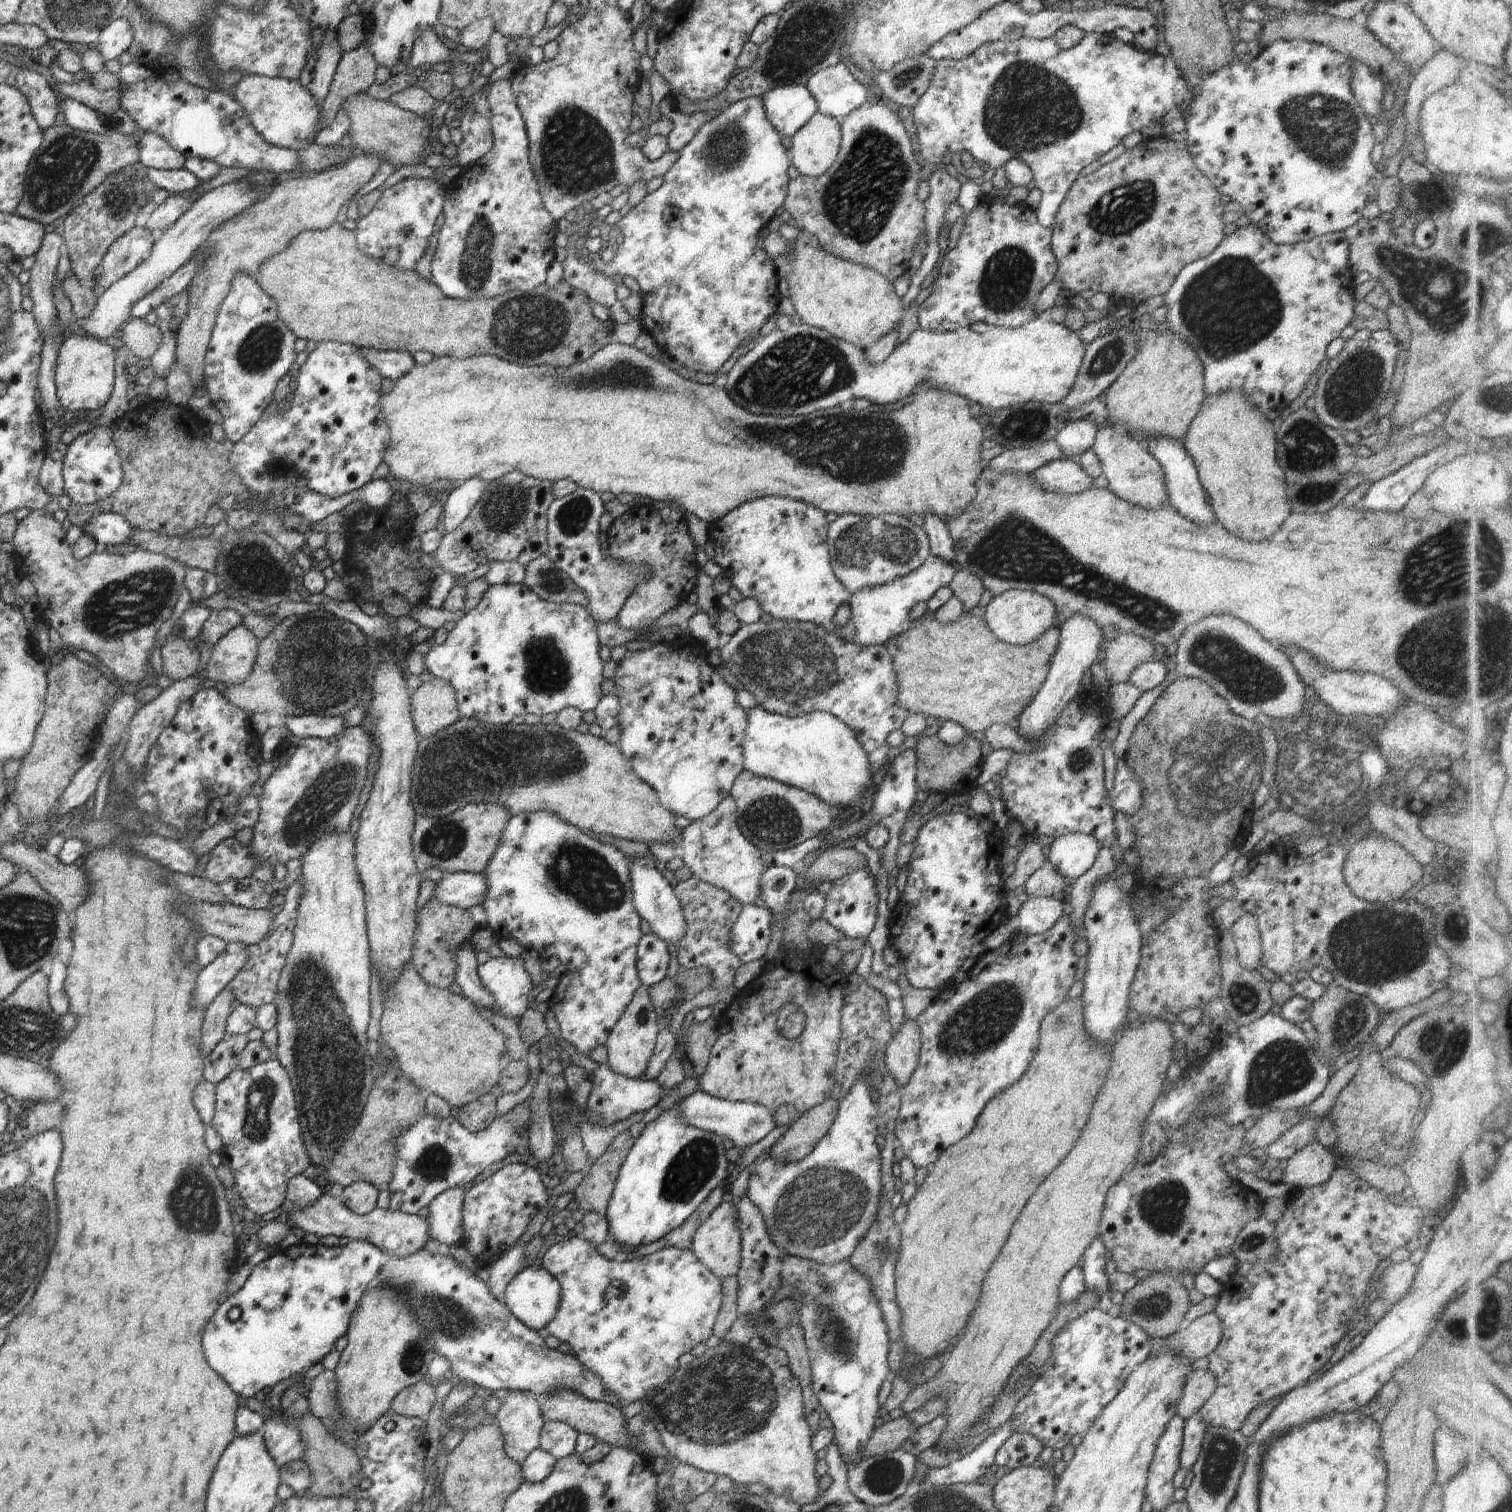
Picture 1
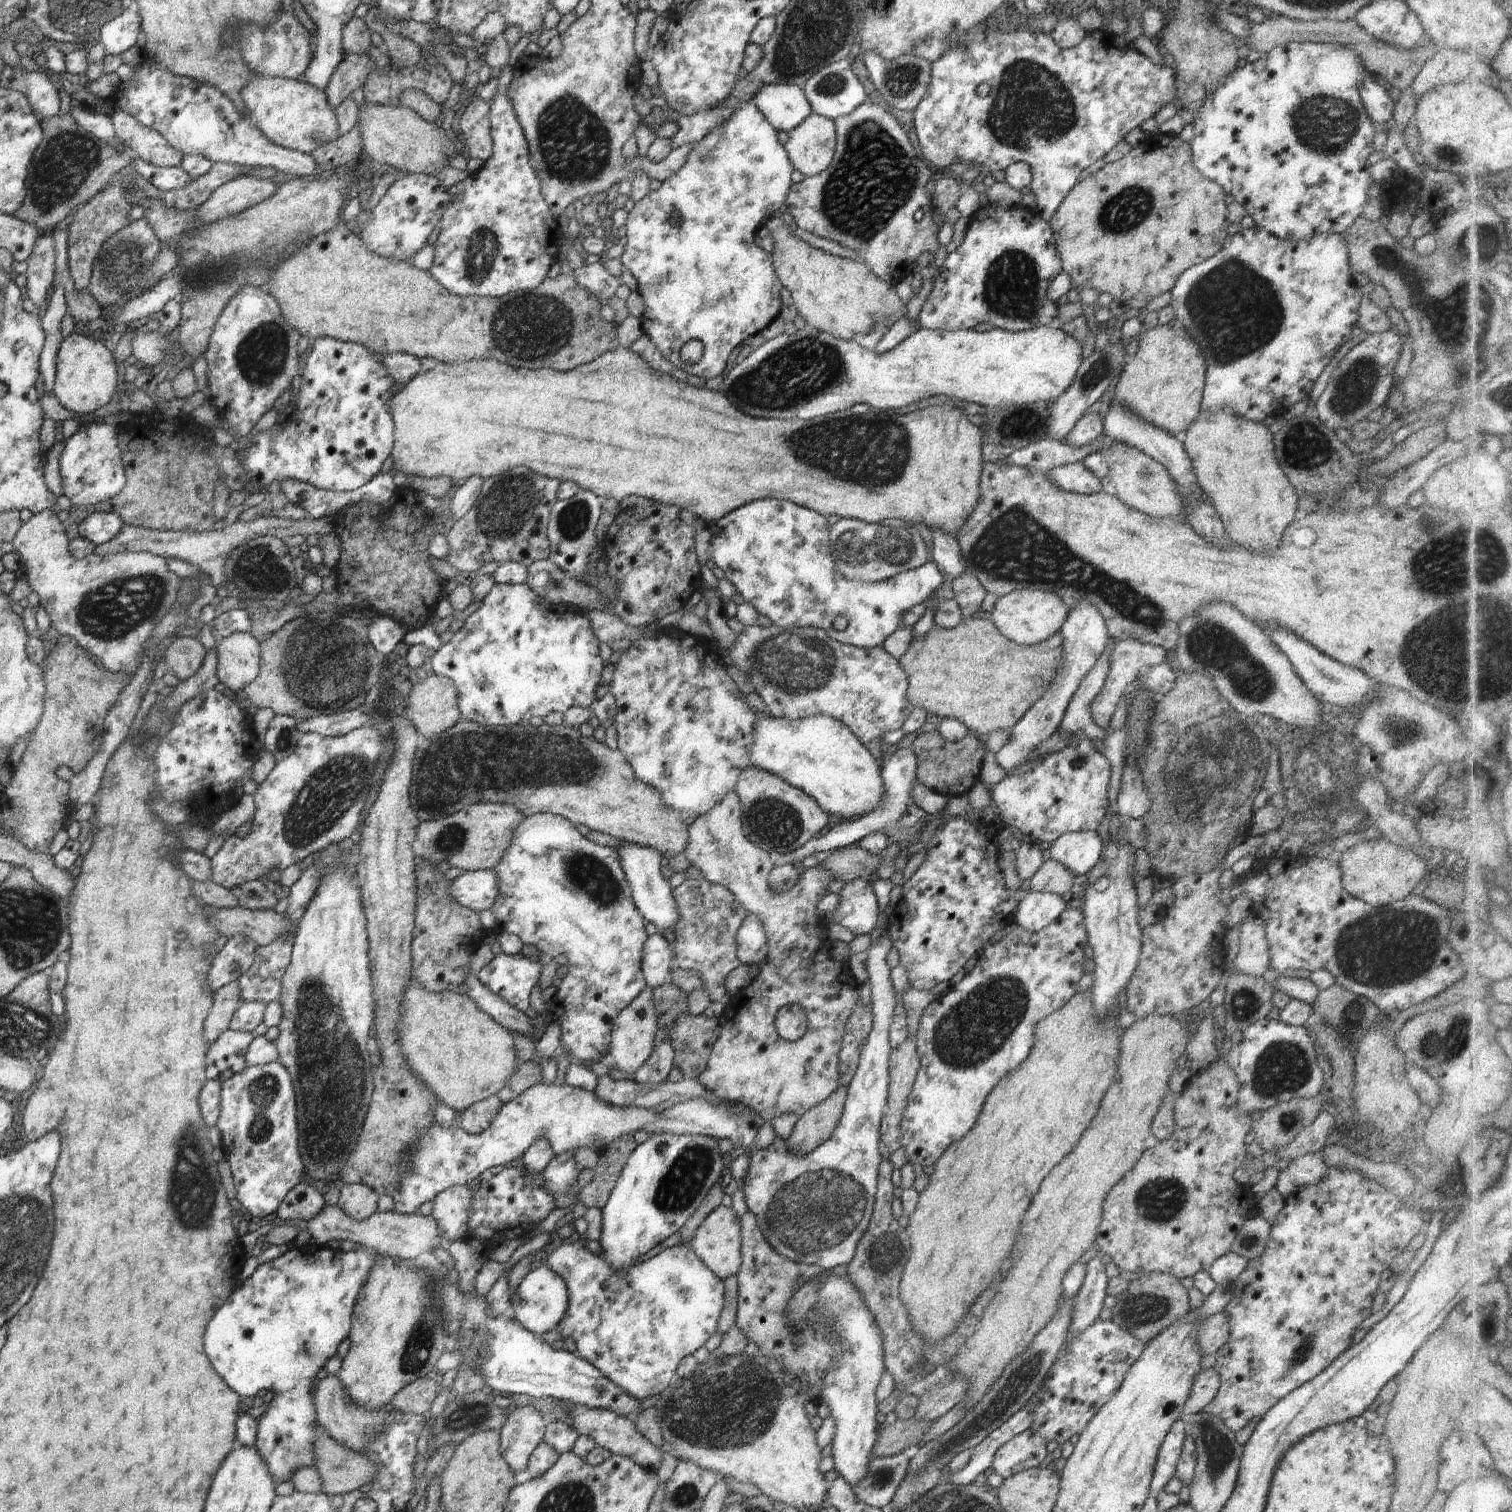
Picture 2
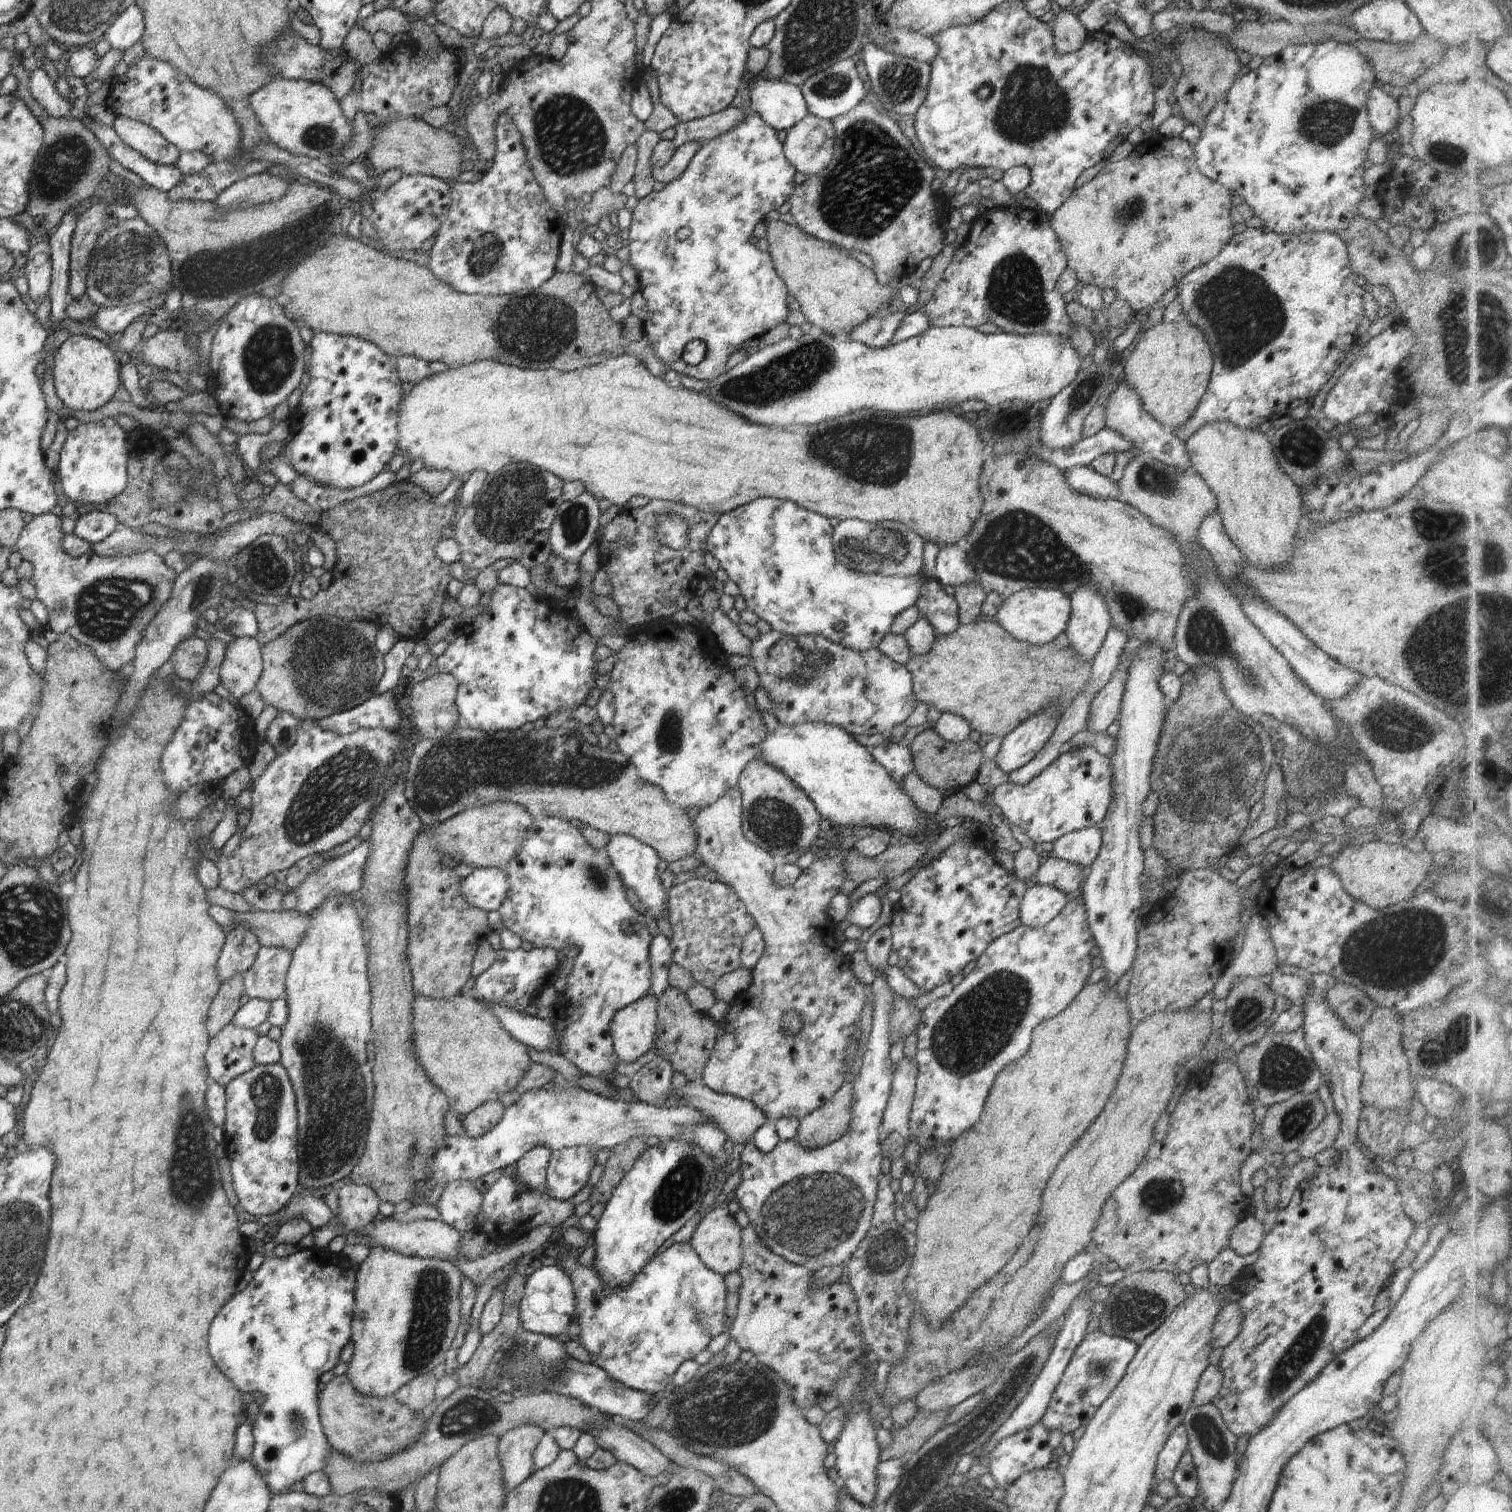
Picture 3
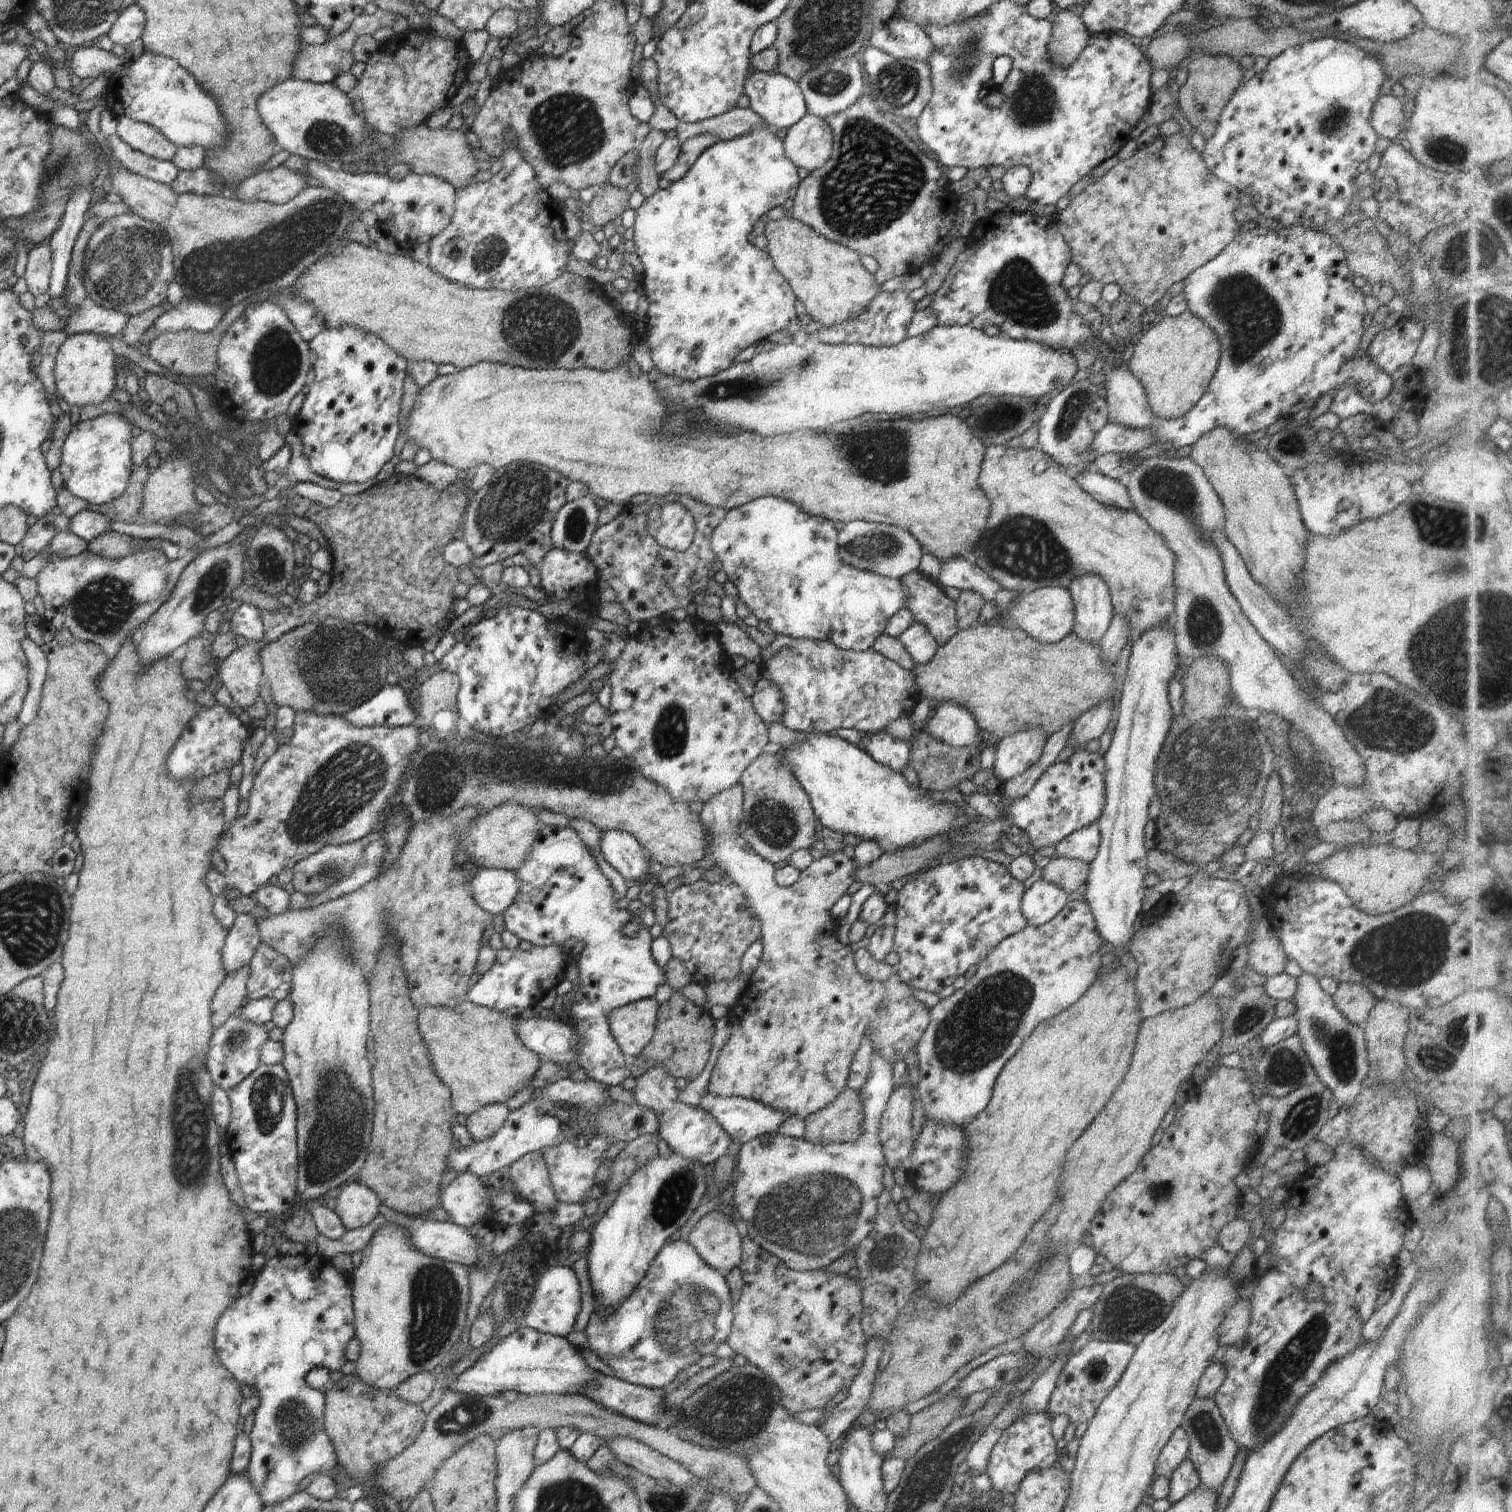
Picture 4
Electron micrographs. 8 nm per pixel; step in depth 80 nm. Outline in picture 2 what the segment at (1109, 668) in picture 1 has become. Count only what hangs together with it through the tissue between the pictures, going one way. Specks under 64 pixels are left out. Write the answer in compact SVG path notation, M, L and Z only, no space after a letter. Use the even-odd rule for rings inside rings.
M1124 639L1115 644L1110 660L1110 670L1105 685L1091 704L1091 717L1093 721L1105 731L1109 728L1111 718L1126 690L1131 688L1130 686L1136 682L1139 675L1145 673L1147 668L1166 662L1166 651L1159 646L1141 643L1136 639Z

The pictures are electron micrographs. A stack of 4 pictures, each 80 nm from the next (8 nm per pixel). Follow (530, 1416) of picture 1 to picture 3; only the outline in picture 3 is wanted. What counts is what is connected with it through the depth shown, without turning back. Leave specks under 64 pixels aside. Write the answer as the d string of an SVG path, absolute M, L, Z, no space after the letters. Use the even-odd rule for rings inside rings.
M526 1423L506 1431L499 1439L498 1458L506 1496L536 1469L533 1452L544 1433L538 1425Z

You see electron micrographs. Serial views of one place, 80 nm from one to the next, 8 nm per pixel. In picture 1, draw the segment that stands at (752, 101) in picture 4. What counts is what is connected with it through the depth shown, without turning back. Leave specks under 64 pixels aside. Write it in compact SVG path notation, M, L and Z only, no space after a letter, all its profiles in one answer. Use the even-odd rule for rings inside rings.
M802 85L773 88L765 92L760 100L770 124L784 136L794 136L817 112L816 101Z

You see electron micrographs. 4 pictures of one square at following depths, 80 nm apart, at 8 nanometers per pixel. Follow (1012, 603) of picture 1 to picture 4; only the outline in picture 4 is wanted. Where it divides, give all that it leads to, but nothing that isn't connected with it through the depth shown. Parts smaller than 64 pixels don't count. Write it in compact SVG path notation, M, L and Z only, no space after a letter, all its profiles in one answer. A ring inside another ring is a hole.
M1044 586L1020 594L1007 614L1004 615L1002 625L1009 629L1023 630L1028 636L1041 643L1059 643L1073 633L1075 625L1075 606L1069 589L1062 586Z

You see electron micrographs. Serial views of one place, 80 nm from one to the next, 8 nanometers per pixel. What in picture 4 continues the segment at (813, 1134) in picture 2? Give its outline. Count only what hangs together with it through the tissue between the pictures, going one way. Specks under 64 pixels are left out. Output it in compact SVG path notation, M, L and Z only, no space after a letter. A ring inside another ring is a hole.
M846 1087L826 1108L804 1119L805 1135L810 1143L849 1143L863 1133L863 1100L857 1090Z

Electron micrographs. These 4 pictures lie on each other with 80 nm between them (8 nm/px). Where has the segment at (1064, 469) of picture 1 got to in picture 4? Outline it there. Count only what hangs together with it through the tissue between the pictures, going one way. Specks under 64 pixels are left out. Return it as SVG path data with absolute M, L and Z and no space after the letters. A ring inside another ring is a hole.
M1093 468L1073 476L1076 482L1100 504L1120 510L1135 511L1134 503L1124 483L1104 476Z

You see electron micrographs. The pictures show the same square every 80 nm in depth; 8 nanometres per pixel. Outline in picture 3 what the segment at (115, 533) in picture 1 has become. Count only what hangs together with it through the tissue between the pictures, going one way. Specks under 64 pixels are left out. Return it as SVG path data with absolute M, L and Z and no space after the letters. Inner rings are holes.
M92 511L75 516L73 530L80 538L96 544L117 529L116 517L104 511Z

